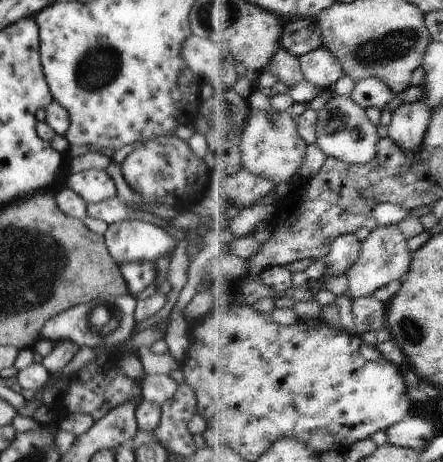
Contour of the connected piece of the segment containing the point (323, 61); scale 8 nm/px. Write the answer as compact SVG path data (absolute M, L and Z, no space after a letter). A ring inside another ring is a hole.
M327 47L308 53L301 61L306 78L322 88L332 86L347 75L343 61Z

